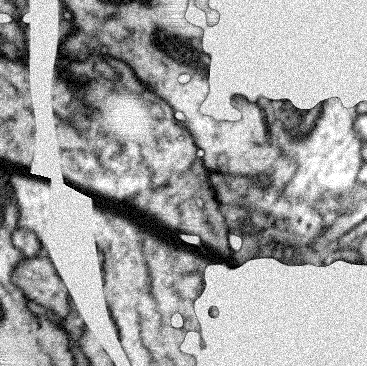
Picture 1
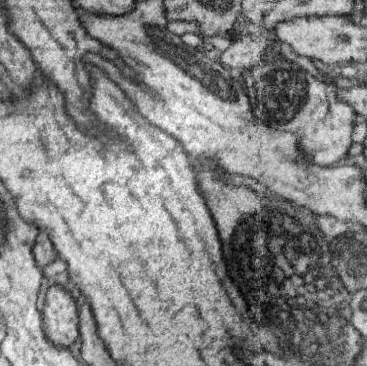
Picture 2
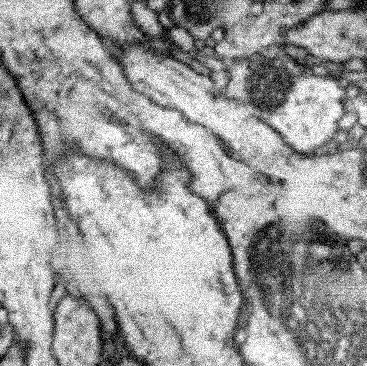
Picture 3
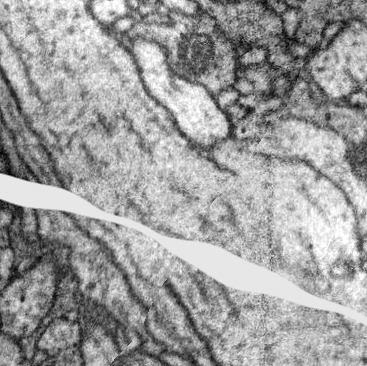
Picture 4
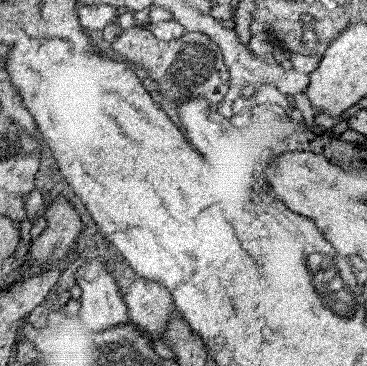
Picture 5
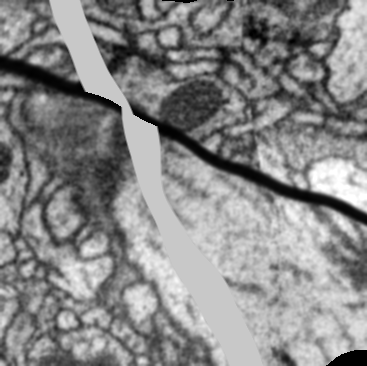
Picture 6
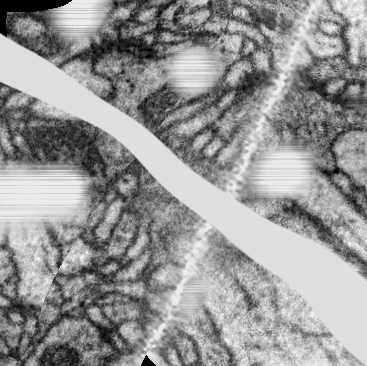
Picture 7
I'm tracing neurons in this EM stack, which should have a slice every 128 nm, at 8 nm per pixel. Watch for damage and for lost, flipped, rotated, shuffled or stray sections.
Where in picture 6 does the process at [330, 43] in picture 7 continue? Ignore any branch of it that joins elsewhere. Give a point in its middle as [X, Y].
[306, 71]

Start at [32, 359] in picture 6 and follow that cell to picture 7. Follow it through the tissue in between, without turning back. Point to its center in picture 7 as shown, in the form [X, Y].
[63, 362]

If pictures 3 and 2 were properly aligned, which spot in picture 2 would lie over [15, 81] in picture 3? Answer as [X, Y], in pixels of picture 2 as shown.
[31, 86]

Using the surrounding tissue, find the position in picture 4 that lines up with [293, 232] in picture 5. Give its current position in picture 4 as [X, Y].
[304, 212]

